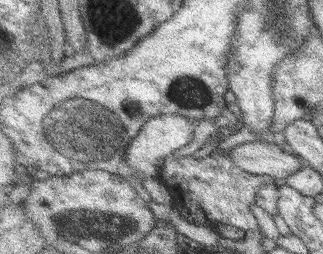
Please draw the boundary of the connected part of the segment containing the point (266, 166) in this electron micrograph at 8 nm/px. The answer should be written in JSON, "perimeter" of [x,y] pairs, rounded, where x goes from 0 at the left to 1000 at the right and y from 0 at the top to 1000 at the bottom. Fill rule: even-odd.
{"perimeter":[[[796,551],[737,571],[715,591],[715,618],[762,677],[848,701],[889,705],[950,654],[920,606],[904,606],[833,551]]]}

